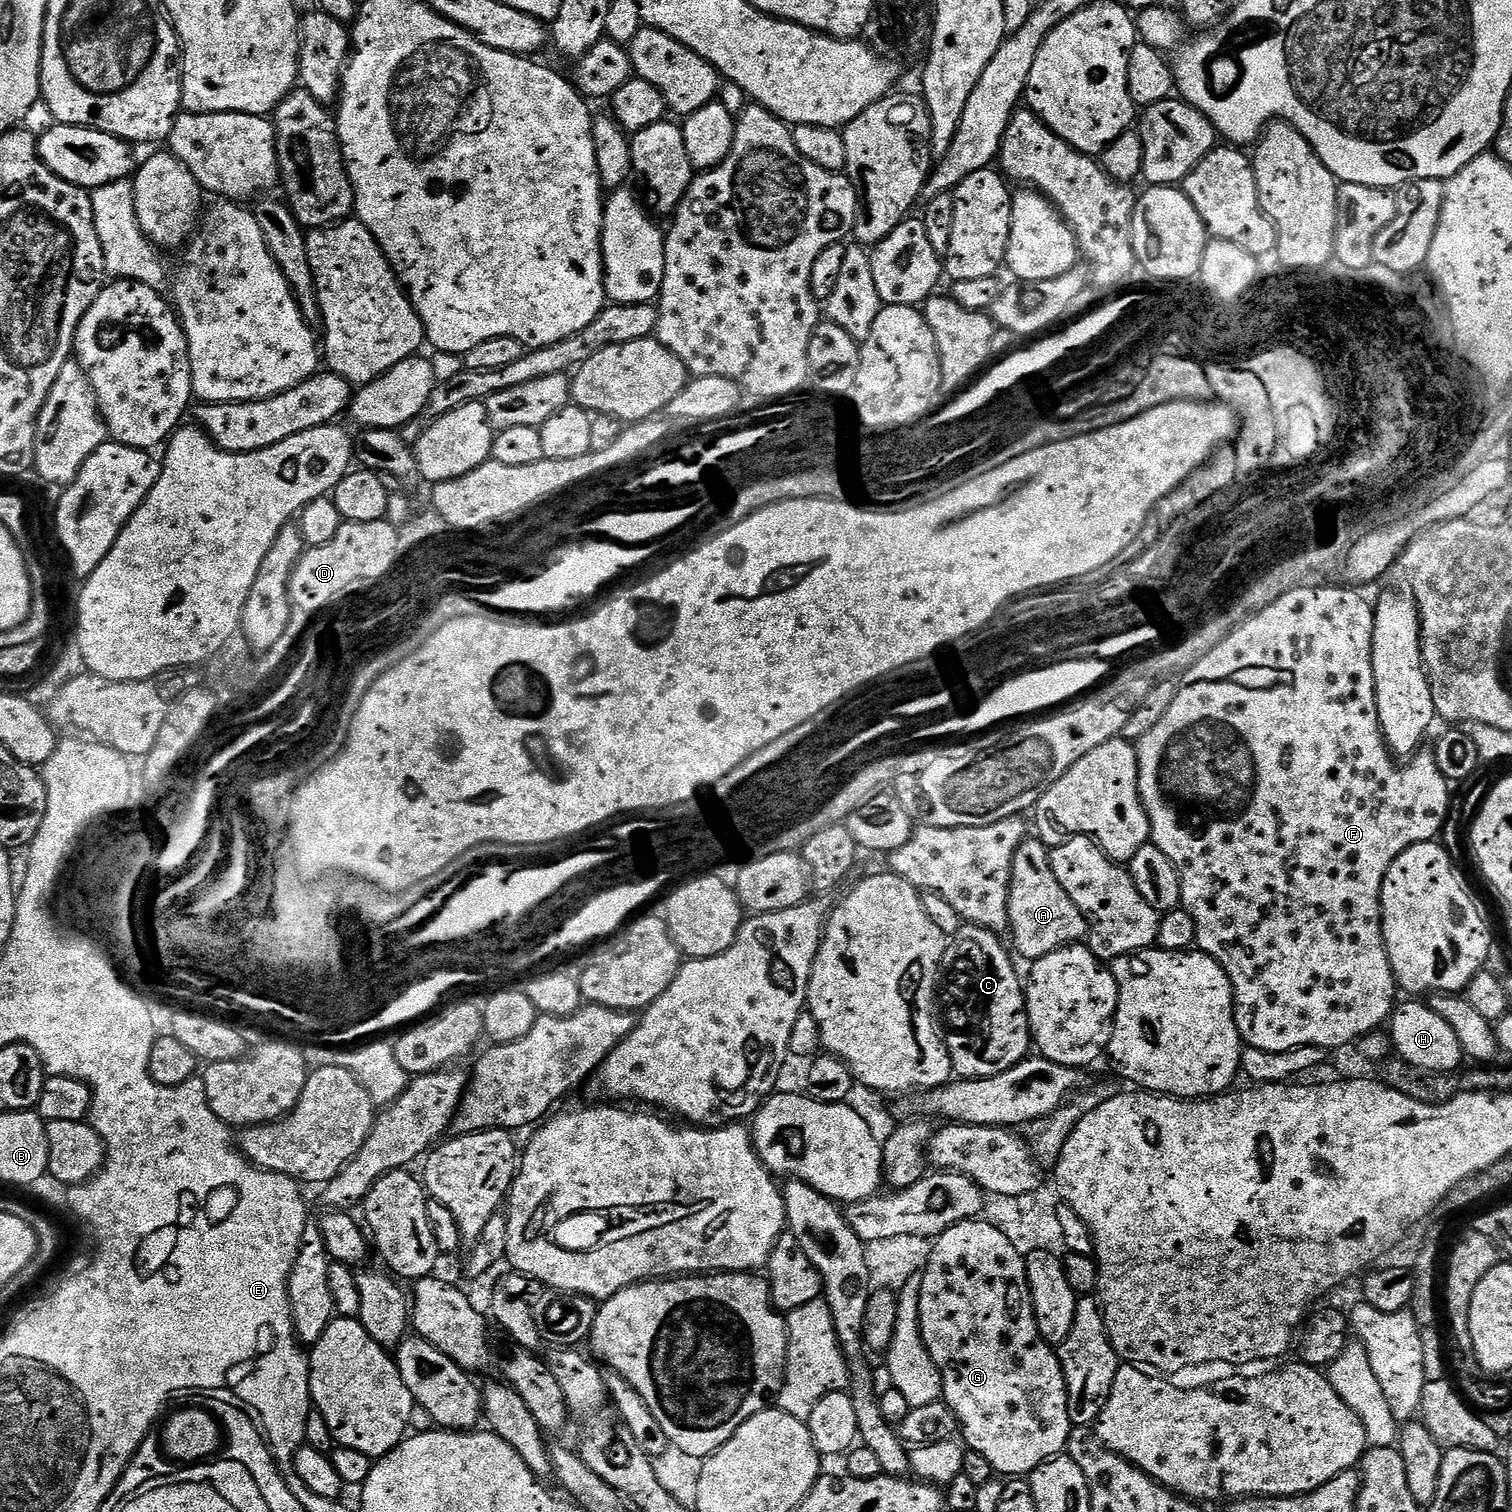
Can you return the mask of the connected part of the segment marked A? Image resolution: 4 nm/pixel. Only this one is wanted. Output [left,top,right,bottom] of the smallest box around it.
[1008,838,1088,962]

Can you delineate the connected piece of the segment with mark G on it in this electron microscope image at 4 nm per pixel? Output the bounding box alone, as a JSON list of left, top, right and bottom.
[920,1218,1074,1478]

